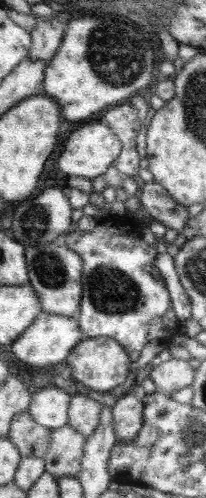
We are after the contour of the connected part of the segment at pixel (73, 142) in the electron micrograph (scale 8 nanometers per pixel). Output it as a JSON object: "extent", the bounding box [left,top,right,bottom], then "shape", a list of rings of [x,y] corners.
{"extent":[58,117,121,179],"shape":[[[95,117],[92,121],[88,121],[88,124],[84,122],[84,126],[70,132],[70,136],[64,142],[64,148],[58,156],[58,168],[67,177],[80,176],[80,178],[93,179],[106,172],[106,169],[118,156],[120,149],[121,142],[116,135],[112,134],[110,128],[101,121],[100,117]]]}

